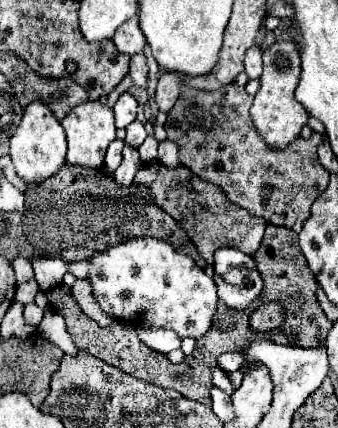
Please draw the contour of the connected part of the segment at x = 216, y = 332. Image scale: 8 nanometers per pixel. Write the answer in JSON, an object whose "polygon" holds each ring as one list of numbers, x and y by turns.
{"polygon":[[59,284,51,290,45,290,45,296,49,300,49,306,55,308,55,312,59,312,65,318,67,332,71,334,71,338,79,350,85,350,91,356,95,356,111,366,117,366,121,372,131,374,139,380,145,380,159,388,173,388,179,394,183,394,185,398,197,400,205,406,211,406,211,388,213,388,211,372,213,372,213,368,217,368,217,358,223,352,245,352,247,346,251,344,251,340,255,340,255,336,257,336,249,326,249,316,253,312,253,306,249,306,245,310,231,310,229,306,219,302,211,330,205,336,197,338,197,348,193,350,193,354,185,356,185,360,181,364,173,364,173,362,169,362,169,358,165,354,151,352,151,348,147,348,139,340,137,330,133,326,109,324,109,326,101,328,95,320,91,320,89,316,85,316,81,312,79,304,75,302,75,298,69,292,69,286]]}

